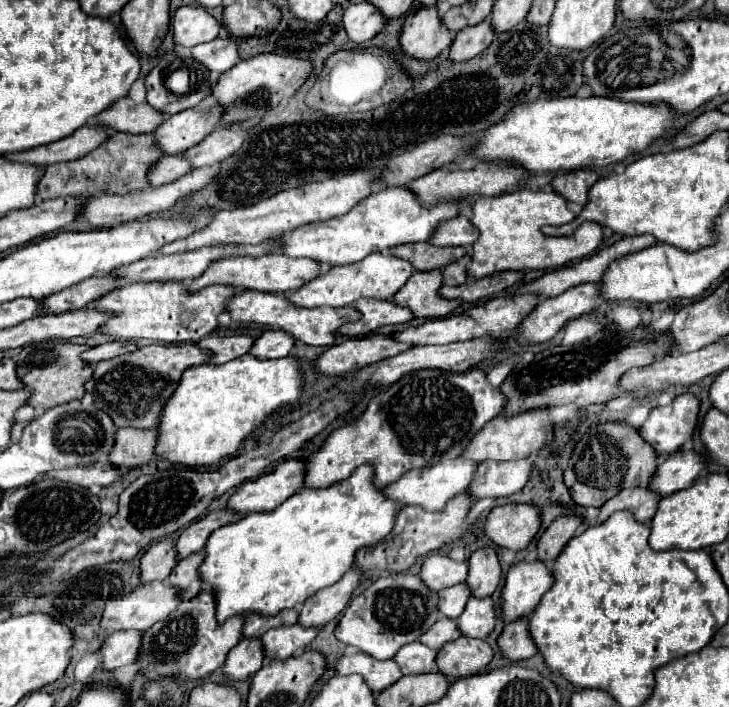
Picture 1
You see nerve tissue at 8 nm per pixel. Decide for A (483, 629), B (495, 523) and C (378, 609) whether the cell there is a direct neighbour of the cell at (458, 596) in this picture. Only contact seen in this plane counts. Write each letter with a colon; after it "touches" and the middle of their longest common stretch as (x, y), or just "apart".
A: touches (463, 608)
B: apart
C: touches (437, 604)

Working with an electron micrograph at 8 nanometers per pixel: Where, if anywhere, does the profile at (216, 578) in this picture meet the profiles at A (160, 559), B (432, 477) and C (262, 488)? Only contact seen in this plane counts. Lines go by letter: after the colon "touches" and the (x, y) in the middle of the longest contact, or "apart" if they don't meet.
A: apart
B: touches (390, 499)
C: touches (274, 507)

